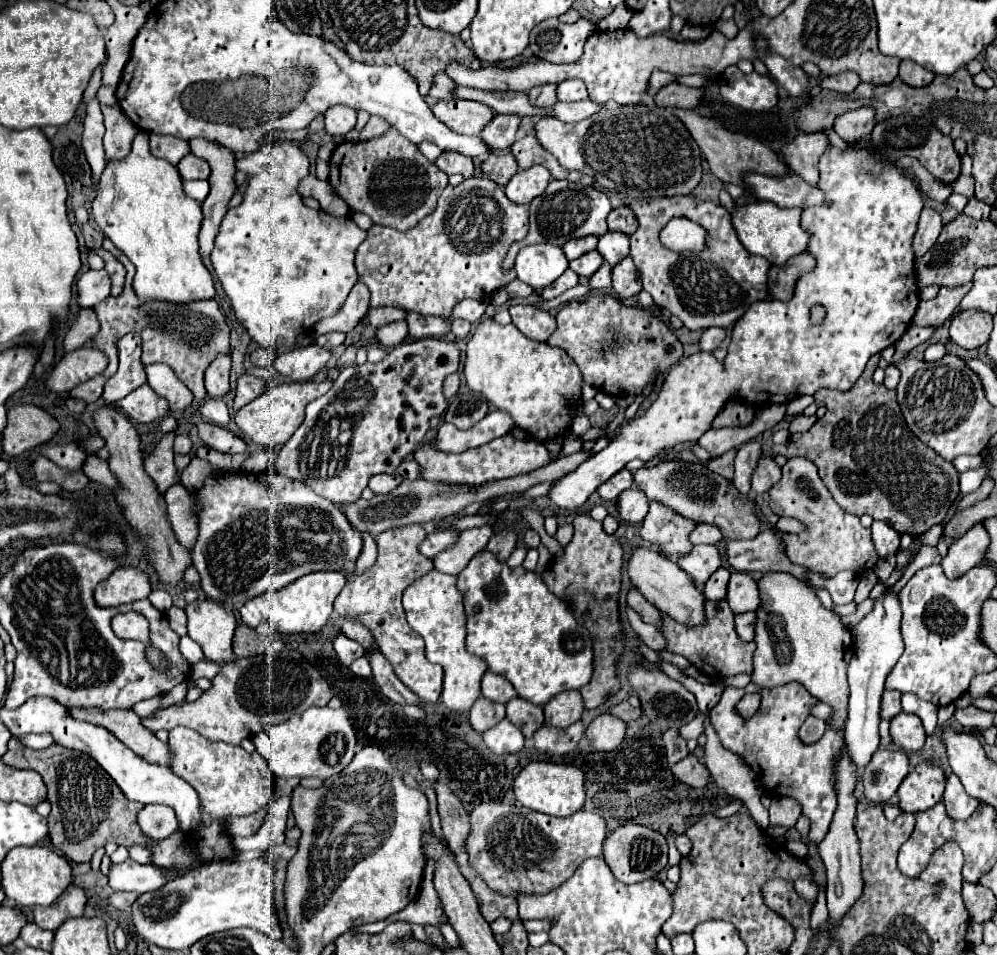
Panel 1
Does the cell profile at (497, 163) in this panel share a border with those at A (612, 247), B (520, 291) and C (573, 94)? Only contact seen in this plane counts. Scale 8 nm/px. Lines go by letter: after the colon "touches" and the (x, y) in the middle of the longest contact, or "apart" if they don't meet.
A: apart
B: apart
C: apart

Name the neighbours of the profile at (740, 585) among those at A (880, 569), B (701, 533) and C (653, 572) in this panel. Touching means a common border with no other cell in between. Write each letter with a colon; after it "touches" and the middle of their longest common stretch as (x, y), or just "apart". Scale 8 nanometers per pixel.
A: apart
B: apart
C: apart

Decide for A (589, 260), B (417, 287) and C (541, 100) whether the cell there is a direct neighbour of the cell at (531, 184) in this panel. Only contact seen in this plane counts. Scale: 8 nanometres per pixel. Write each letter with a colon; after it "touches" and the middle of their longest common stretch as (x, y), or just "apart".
A: apart
B: touches (512, 200)
C: apart

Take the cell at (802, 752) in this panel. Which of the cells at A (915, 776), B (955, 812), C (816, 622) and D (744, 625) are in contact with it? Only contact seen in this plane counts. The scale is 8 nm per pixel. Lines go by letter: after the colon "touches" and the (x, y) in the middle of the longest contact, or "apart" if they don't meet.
A: apart
B: apart
C: touches (786, 684)
D: apart

